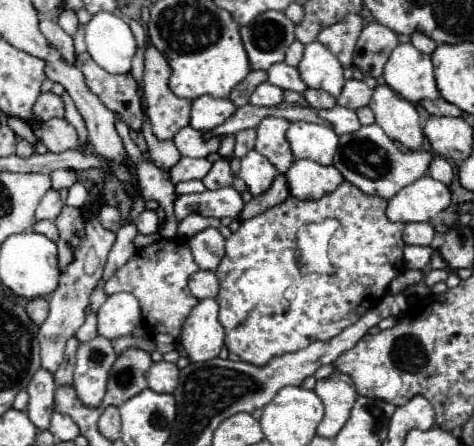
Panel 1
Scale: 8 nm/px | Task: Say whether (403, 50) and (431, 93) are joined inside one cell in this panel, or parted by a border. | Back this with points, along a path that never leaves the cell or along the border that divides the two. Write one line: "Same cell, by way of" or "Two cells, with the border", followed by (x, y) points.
Same cell, by way of (421, 67), (428, 76)

